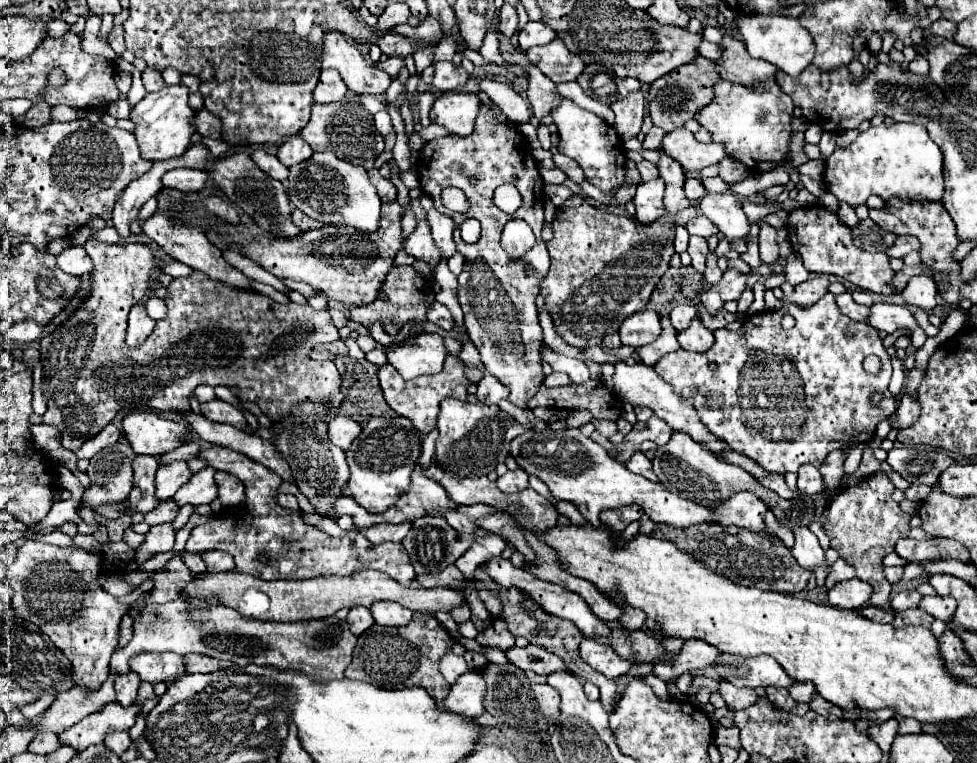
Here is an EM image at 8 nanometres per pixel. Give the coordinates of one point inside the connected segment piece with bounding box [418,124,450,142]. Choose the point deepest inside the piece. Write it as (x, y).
(433, 130)

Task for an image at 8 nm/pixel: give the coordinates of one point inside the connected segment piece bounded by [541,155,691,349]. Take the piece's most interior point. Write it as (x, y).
(604, 267)

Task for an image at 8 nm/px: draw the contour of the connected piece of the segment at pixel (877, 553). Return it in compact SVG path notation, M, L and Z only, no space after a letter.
M877 471L869 475L867 479L859 481L857 485L845 487L843 491L831 499L825 511L827 515L825 533L831 539L831 547L837 549L839 555L857 569L857 577L873 585L875 591L873 591L871 603L883 609L889 609L891 583L883 575L881 559L887 553L893 553L895 543L901 537L907 537L911 517L899 509L897 501L893 501L891 493L895 491L895 485L891 483L885 471Z

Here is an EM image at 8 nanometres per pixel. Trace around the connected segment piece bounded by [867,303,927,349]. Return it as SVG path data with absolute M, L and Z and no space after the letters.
M875 303L871 307L871 315L867 323L885 333L893 333L897 329L905 329L911 333L913 347L921 347L927 341L925 331L915 321L915 315L907 309L907 305L891 305L891 303Z

